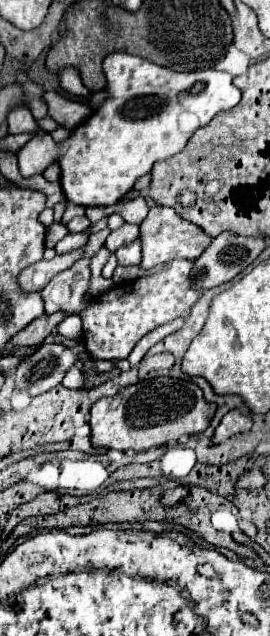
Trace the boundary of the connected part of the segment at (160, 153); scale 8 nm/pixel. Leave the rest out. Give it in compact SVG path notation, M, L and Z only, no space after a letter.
M125 51L109 53L103 59L103 73L107 79L107 87L105 87L107 99L97 107L97 111L89 119L85 119L79 127L75 127L69 133L69 137L61 143L55 143L51 135L45 133L33 137L17 153L19 171L23 177L43 173L51 163L59 163L61 187L67 201L85 207L117 203L127 191L131 191L133 183L139 177L151 171L151 167L157 161L165 161L175 153L179 153L199 127L205 127L217 113L233 109L241 99L241 91L233 85L233 77L229 73L217 69L177 73Z

